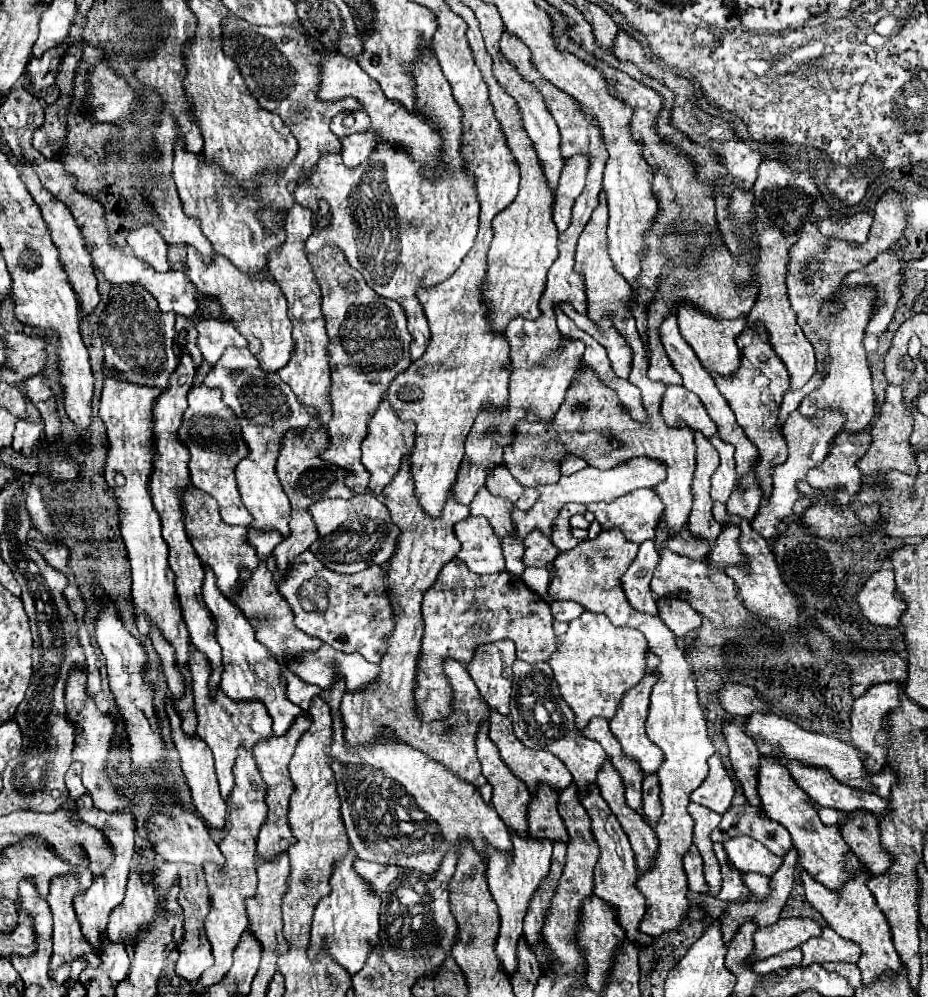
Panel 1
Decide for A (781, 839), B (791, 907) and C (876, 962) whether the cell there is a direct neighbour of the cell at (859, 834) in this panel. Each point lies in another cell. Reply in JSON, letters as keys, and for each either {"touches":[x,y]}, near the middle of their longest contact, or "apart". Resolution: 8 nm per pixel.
{"A":"apart","B":"apart","C":{"touches":[861,861]}}

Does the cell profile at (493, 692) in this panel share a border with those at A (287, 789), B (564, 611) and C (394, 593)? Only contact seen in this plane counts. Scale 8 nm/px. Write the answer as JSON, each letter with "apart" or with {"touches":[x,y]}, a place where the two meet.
{"A":"apart","B":"apart","C":{"touches":[477,688]}}

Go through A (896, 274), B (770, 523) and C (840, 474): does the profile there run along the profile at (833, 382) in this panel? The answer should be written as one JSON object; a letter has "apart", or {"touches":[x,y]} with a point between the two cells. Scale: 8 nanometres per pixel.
{"A":{"touches":[863,266]},"B":{"touches":[825,410]},"C":{"touches":[851,433]}}

